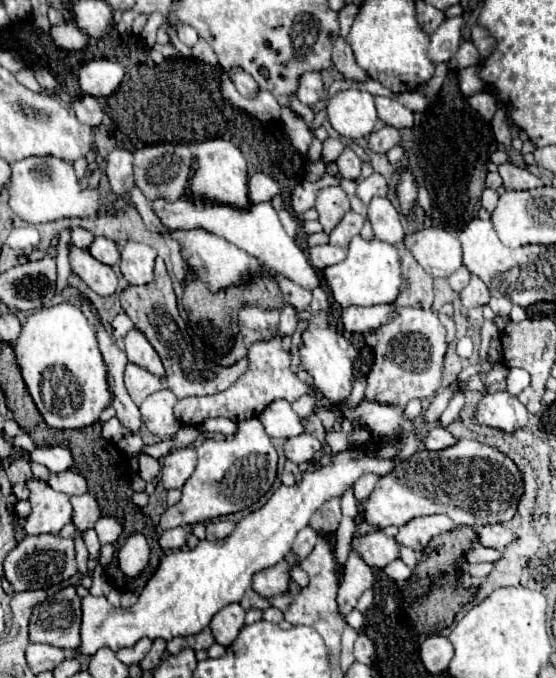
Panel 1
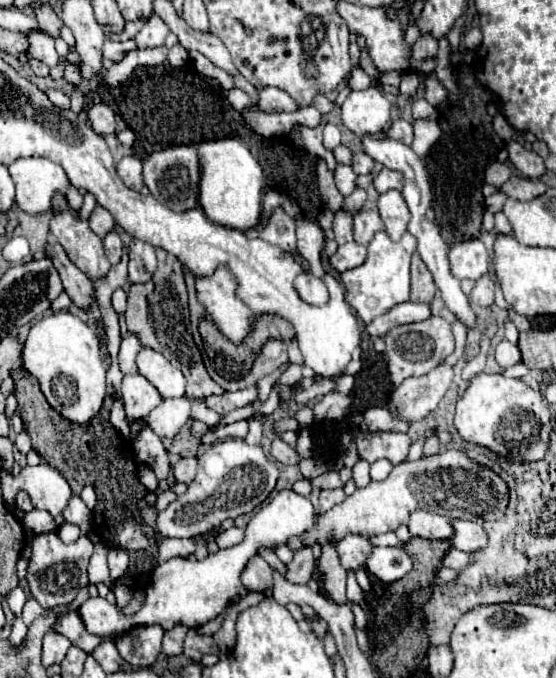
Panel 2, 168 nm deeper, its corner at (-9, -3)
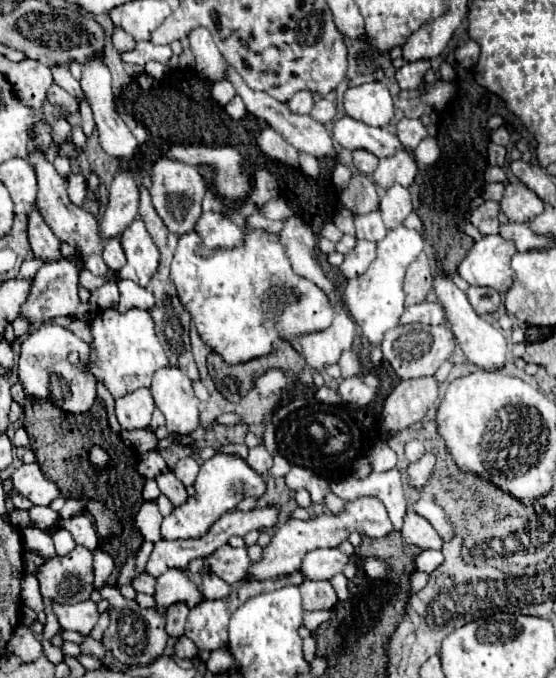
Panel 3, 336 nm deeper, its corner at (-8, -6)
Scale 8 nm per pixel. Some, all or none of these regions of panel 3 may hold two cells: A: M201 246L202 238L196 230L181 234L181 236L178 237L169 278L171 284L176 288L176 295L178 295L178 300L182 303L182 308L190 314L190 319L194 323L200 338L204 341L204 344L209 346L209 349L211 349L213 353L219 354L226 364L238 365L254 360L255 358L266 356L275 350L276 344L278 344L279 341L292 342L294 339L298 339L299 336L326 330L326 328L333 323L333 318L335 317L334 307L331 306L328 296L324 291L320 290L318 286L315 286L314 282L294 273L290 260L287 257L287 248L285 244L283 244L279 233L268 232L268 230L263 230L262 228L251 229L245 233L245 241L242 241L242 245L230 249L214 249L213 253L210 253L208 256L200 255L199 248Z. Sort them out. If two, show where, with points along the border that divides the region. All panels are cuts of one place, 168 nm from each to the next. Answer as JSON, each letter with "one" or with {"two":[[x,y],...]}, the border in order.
{"A":"one"}

